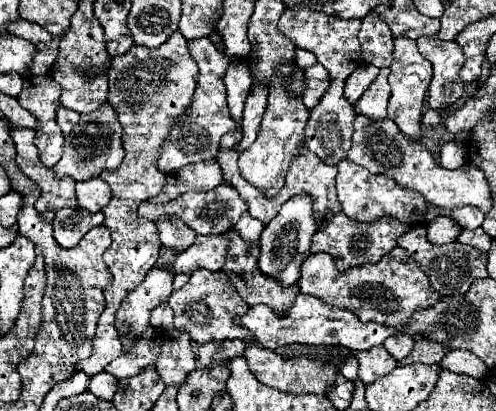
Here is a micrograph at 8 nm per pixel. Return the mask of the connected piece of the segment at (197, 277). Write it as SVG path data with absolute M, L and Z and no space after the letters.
M198 268L196 272L192 272L184 288L174 290L170 294L168 306L174 310L174 326L178 330L188 332L196 344L208 344L212 340L232 340L232 338L254 342L252 332L244 330L244 326L238 324L238 318L246 314L248 304L240 298L230 278L222 272L208 272L204 268Z

